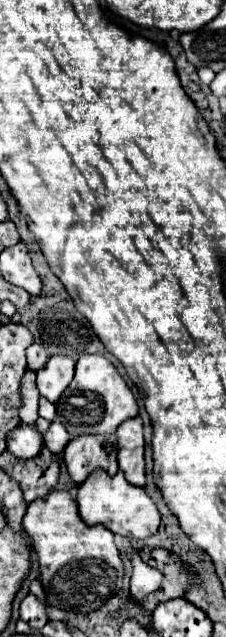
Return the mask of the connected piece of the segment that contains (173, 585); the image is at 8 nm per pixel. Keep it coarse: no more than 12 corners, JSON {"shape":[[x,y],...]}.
{"shape":[[141,547],[147,565],[163,573],[161,589],[143,599],[153,611],[185,593],[189,577],[167,549]]}

